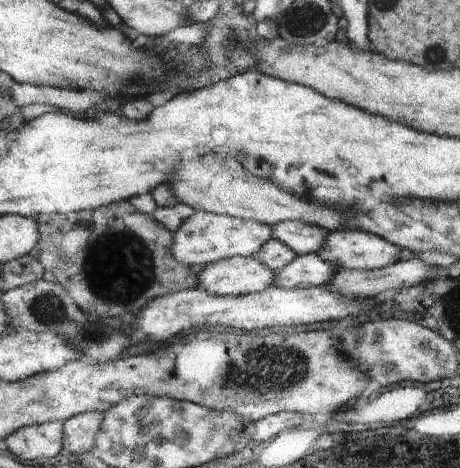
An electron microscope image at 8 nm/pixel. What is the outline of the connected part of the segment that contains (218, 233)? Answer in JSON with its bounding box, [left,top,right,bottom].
[172,209,273,268]

